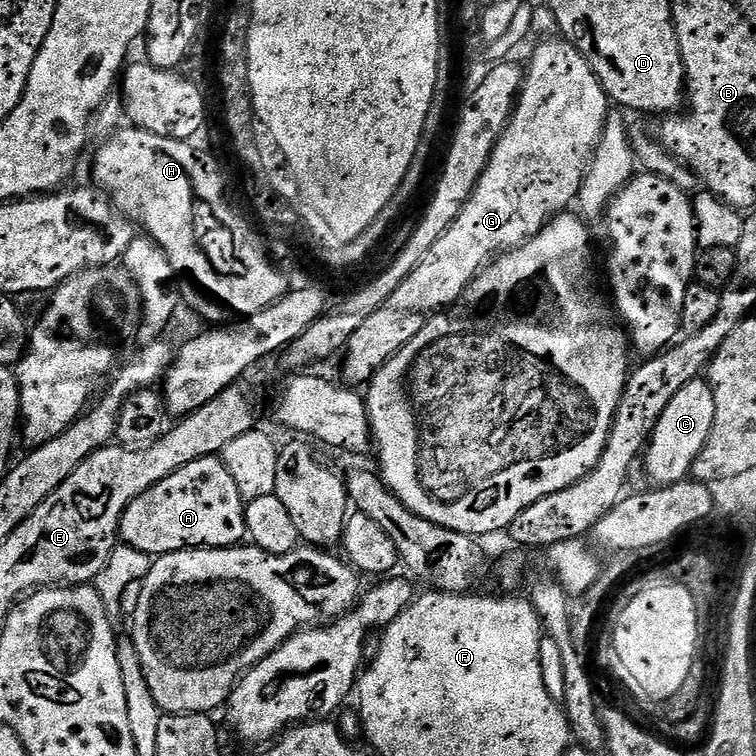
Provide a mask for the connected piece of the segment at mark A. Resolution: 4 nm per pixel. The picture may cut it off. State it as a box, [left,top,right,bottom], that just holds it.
[120,455,247,557]

